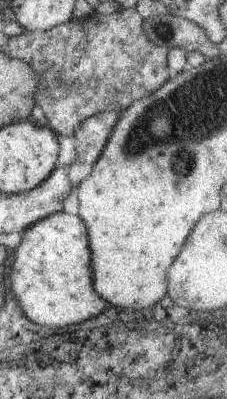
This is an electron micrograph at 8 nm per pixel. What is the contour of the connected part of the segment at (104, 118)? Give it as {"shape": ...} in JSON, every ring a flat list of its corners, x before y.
{"shape":[[102,112,81,121,72,135,76,148,74,162,93,164,102,153,118,118,116,112]]}

